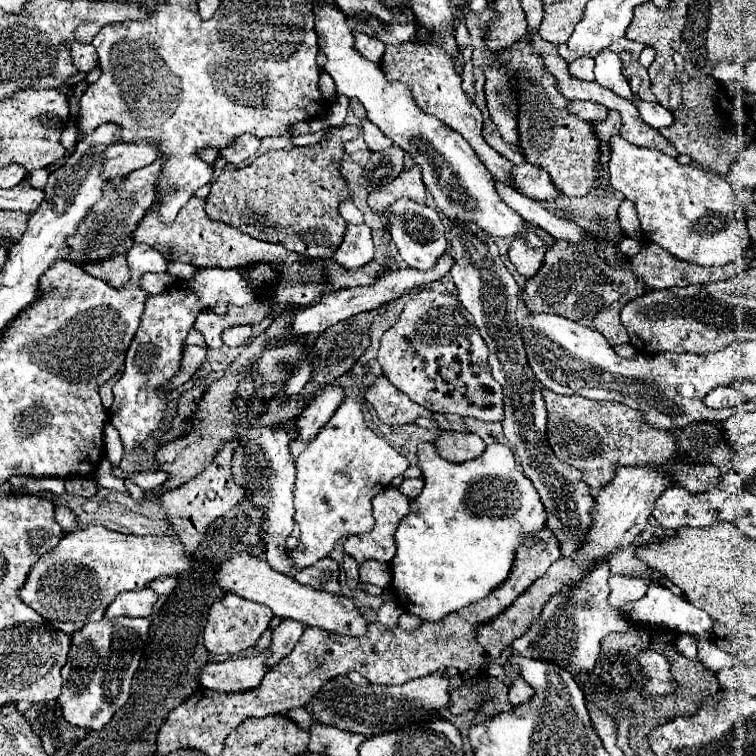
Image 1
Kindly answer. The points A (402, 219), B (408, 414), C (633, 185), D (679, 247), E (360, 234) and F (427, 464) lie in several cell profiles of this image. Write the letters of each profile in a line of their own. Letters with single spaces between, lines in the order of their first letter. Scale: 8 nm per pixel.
A
B
C D
E
F

